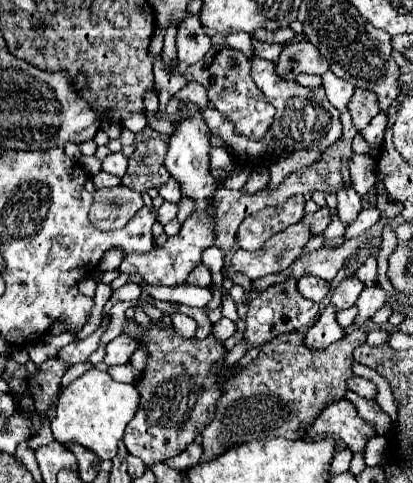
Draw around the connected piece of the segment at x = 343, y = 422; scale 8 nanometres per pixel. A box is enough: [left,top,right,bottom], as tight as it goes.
[308,400,376,454]

